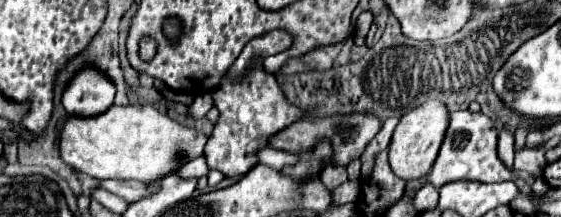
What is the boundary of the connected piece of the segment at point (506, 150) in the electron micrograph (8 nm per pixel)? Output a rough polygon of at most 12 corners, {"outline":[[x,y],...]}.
{"outline":[[507,127],[499,133],[501,161],[511,169],[515,155],[513,133]]}

